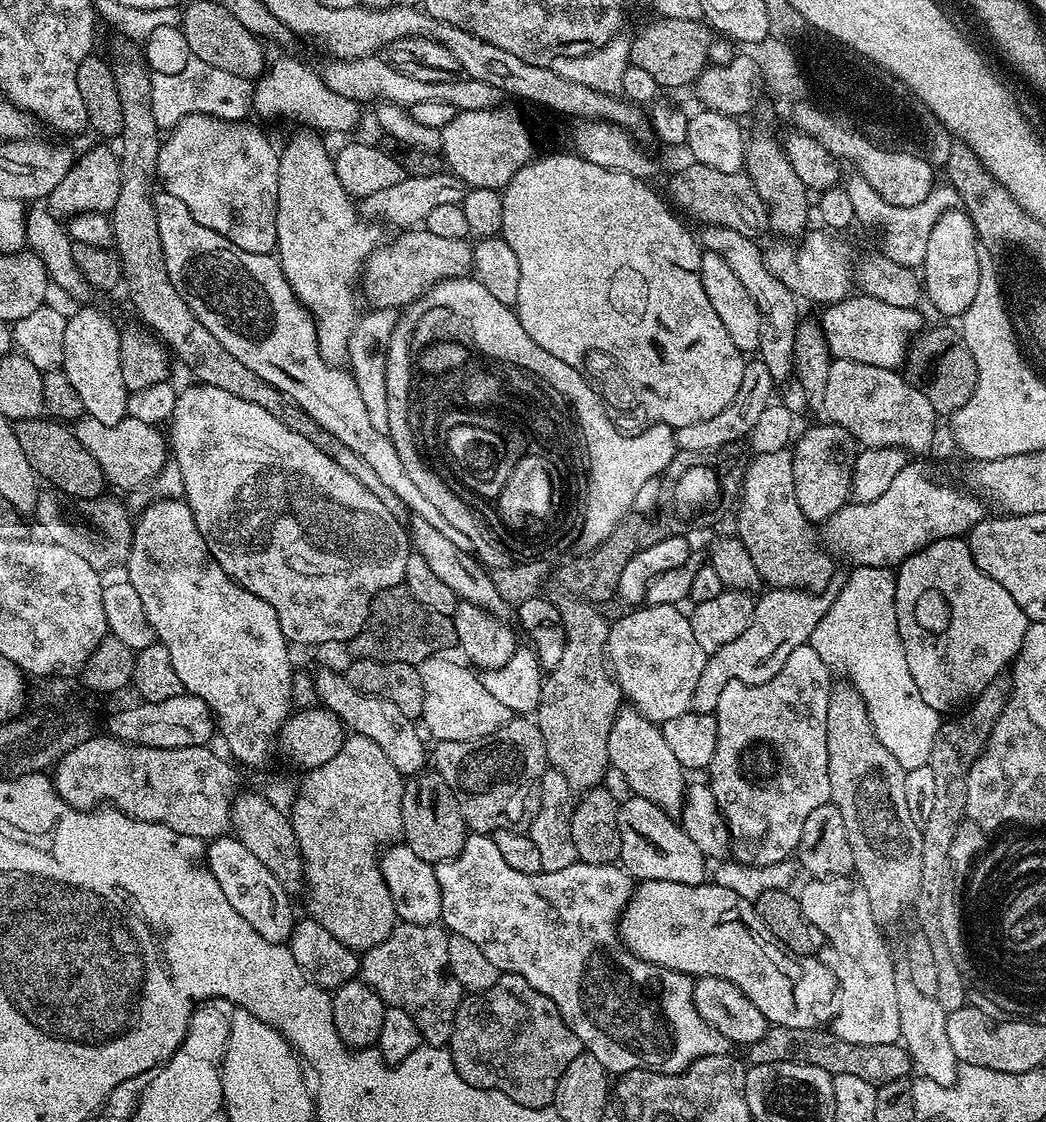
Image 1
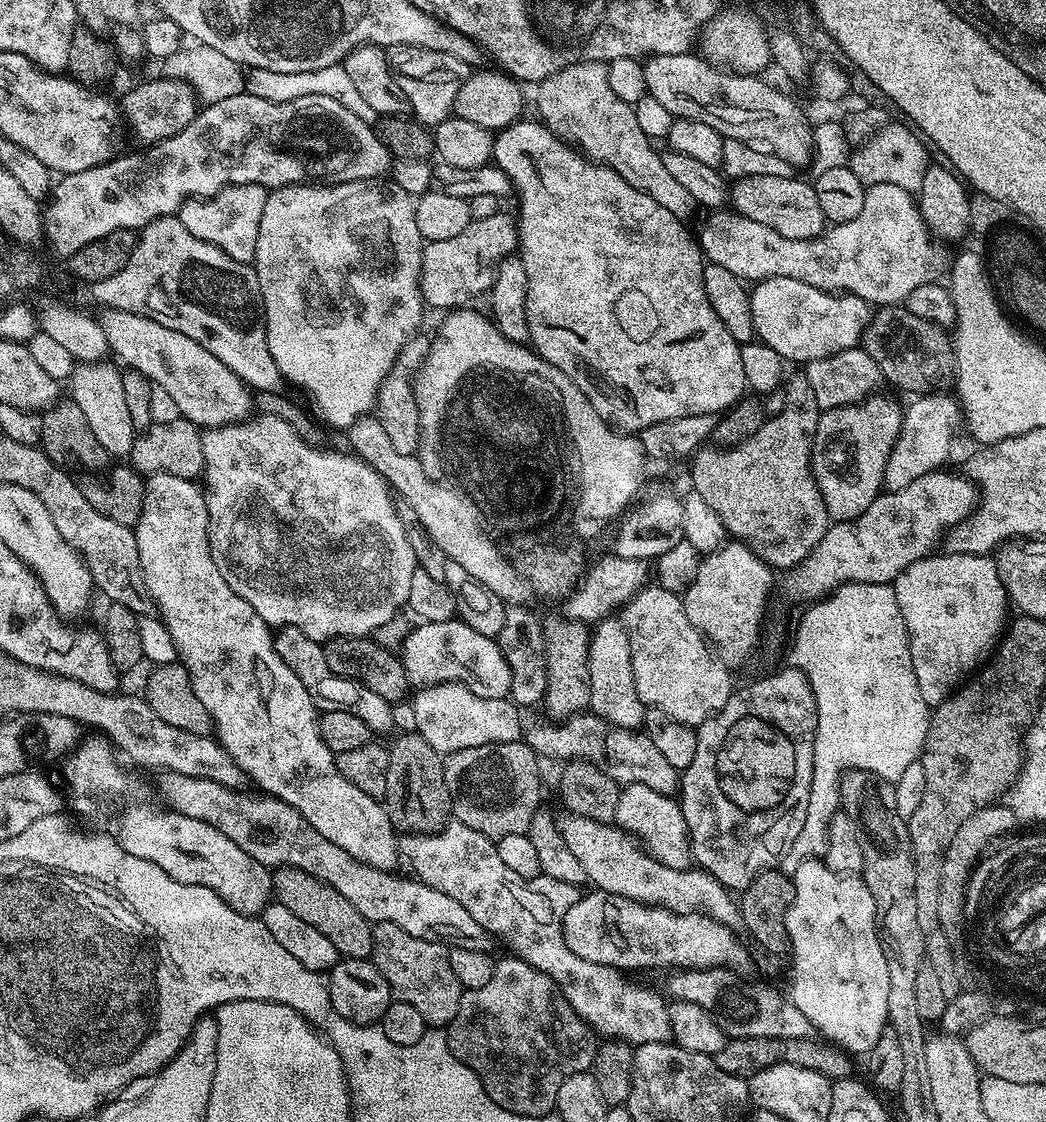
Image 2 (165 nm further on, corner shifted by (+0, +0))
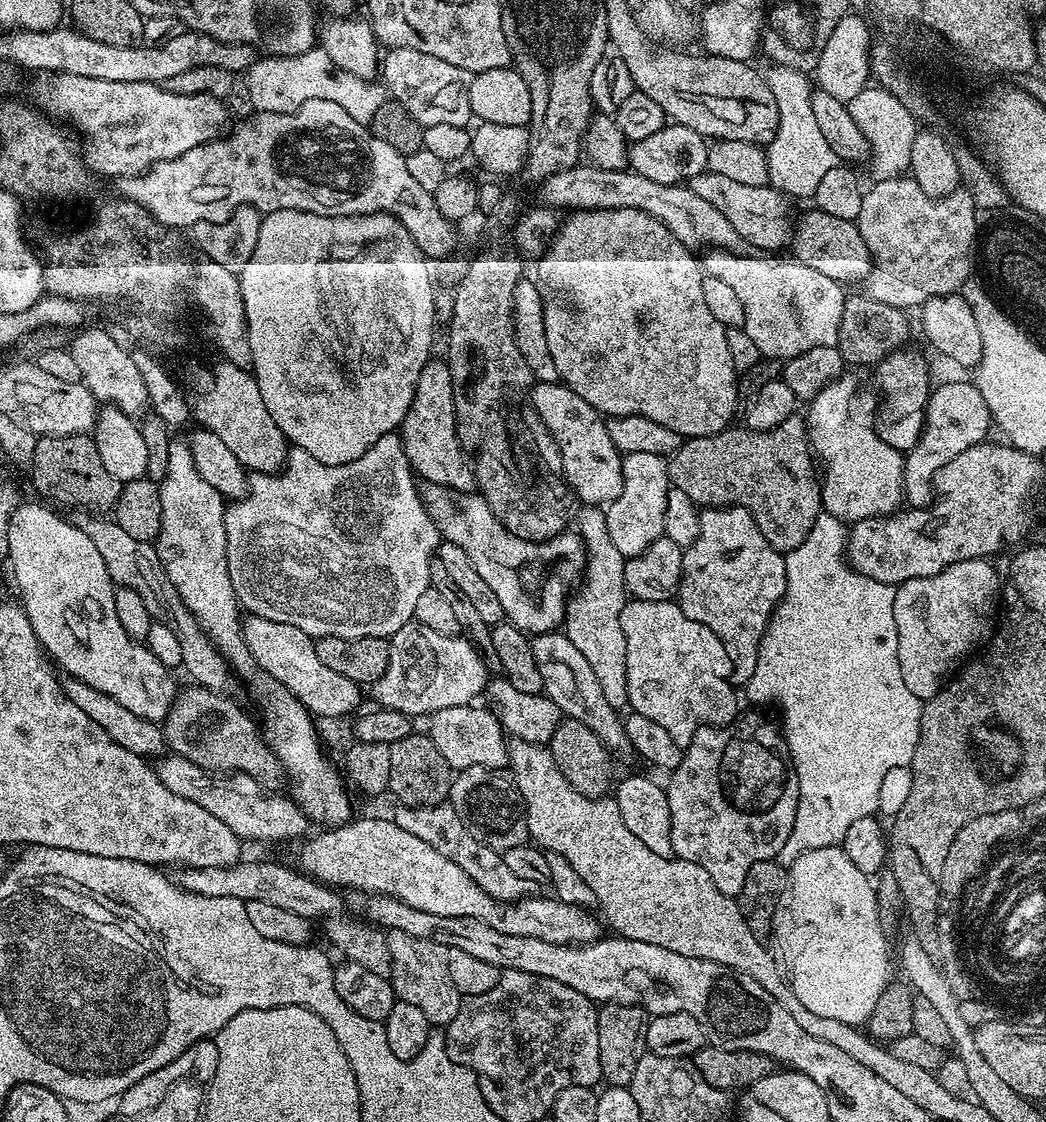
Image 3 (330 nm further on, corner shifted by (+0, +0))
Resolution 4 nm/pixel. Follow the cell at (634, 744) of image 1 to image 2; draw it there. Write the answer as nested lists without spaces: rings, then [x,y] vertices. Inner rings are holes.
[[[605,618],[591,631],[588,644],[588,673],[590,674],[591,711],[605,724],[636,730],[643,725],[646,705],[638,698],[634,686],[634,666],[630,662],[630,638],[623,619]]]

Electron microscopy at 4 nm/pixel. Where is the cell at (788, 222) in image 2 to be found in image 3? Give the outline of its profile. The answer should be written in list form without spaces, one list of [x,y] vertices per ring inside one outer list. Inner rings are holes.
[[[819,210],[799,213],[792,233],[791,249],[797,261],[811,266],[826,278],[839,280],[841,284],[851,285],[851,280],[867,281],[872,273],[872,256],[868,252],[866,242],[862,238],[859,228],[851,220],[834,218],[834,214],[826,214]]]

